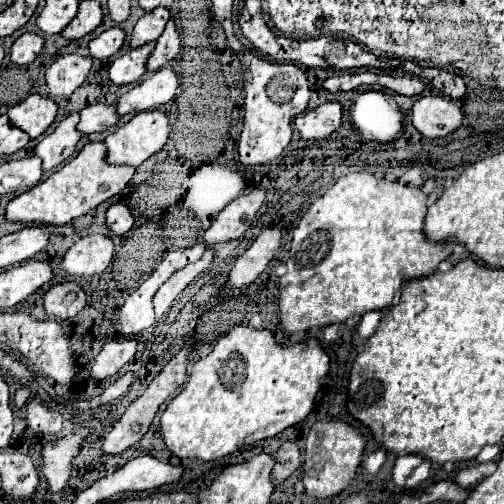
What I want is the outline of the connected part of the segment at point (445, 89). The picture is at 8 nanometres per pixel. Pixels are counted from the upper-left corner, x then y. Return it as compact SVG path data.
M422 69L420 77L434 89L442 91L446 97L462 99L466 95L466 83L460 75L454 75L444 69Z

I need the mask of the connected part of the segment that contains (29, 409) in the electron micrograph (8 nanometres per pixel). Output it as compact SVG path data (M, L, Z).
M32 399L26 405L26 419L33 431L39 431L44 437L58 435L62 431L62 415L44 407L40 399Z

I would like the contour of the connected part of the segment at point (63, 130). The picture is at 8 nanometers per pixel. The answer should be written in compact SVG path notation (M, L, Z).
M78 113L68 115L50 135L46 135L38 147L36 147L36 155L44 161L42 169L44 171L52 171L54 167L58 167L60 163L64 163L76 149L78 141L84 137L76 125L80 121Z

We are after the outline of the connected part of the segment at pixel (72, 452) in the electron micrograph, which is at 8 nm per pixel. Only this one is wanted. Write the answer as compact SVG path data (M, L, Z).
M80 427L56 441L42 443L42 461L40 469L46 477L46 489L50 493L62 491L70 481L72 461L78 455L84 439L90 435L88 427Z

